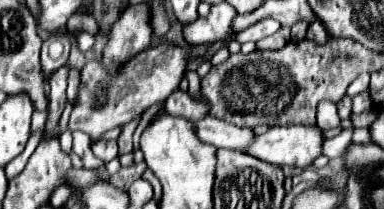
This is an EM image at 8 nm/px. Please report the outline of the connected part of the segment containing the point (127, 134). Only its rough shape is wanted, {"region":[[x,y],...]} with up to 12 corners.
{"region":[[141,117],[125,123],[117,139],[119,153],[133,151],[133,131]]}

